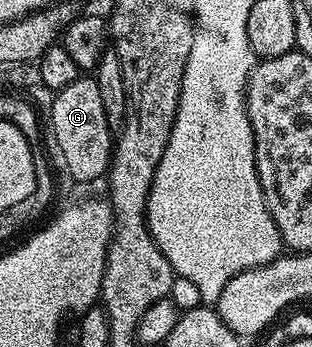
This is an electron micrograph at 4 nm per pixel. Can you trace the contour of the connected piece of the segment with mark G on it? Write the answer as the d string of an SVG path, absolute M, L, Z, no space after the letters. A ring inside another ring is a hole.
M81 77L75 79L66 89L55 92L52 103L52 135L56 138L56 147L64 158L64 167L80 183L88 183L107 172L112 162L114 132L109 129L106 121L106 109L102 105L102 93L98 93L95 78Z

